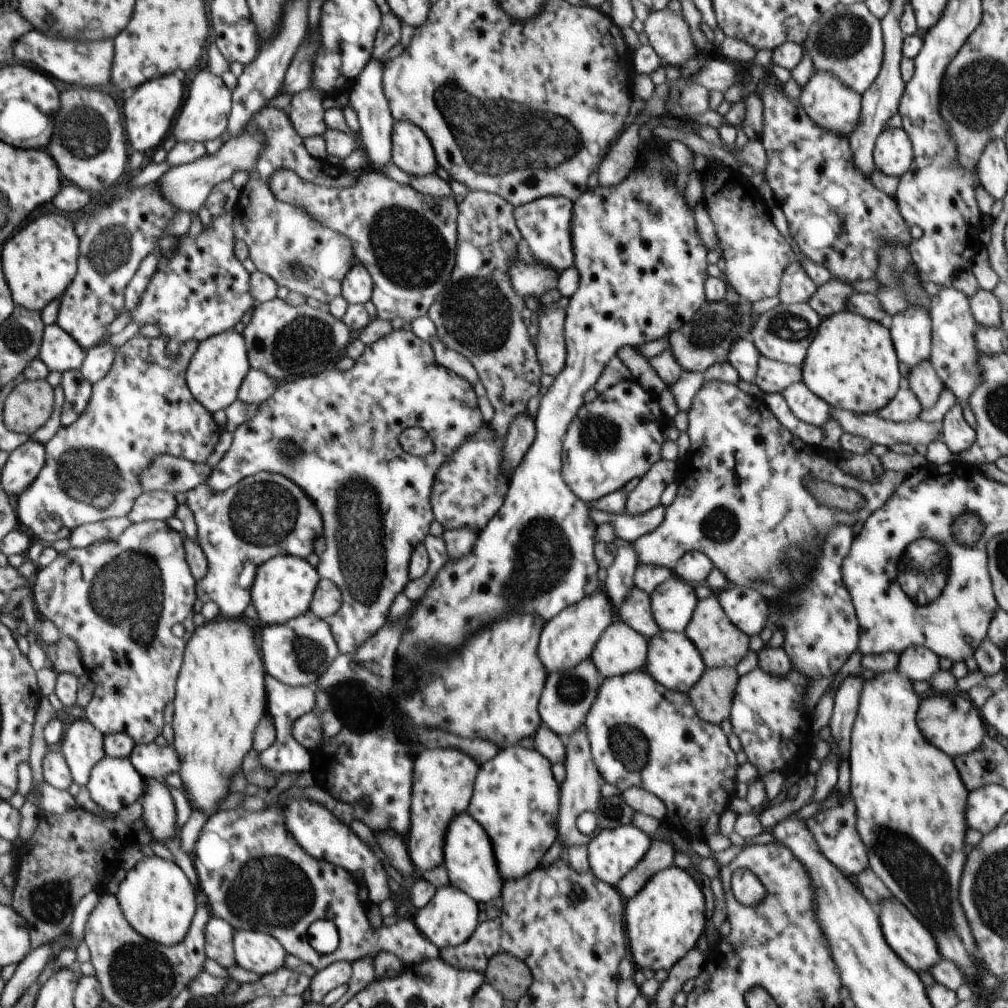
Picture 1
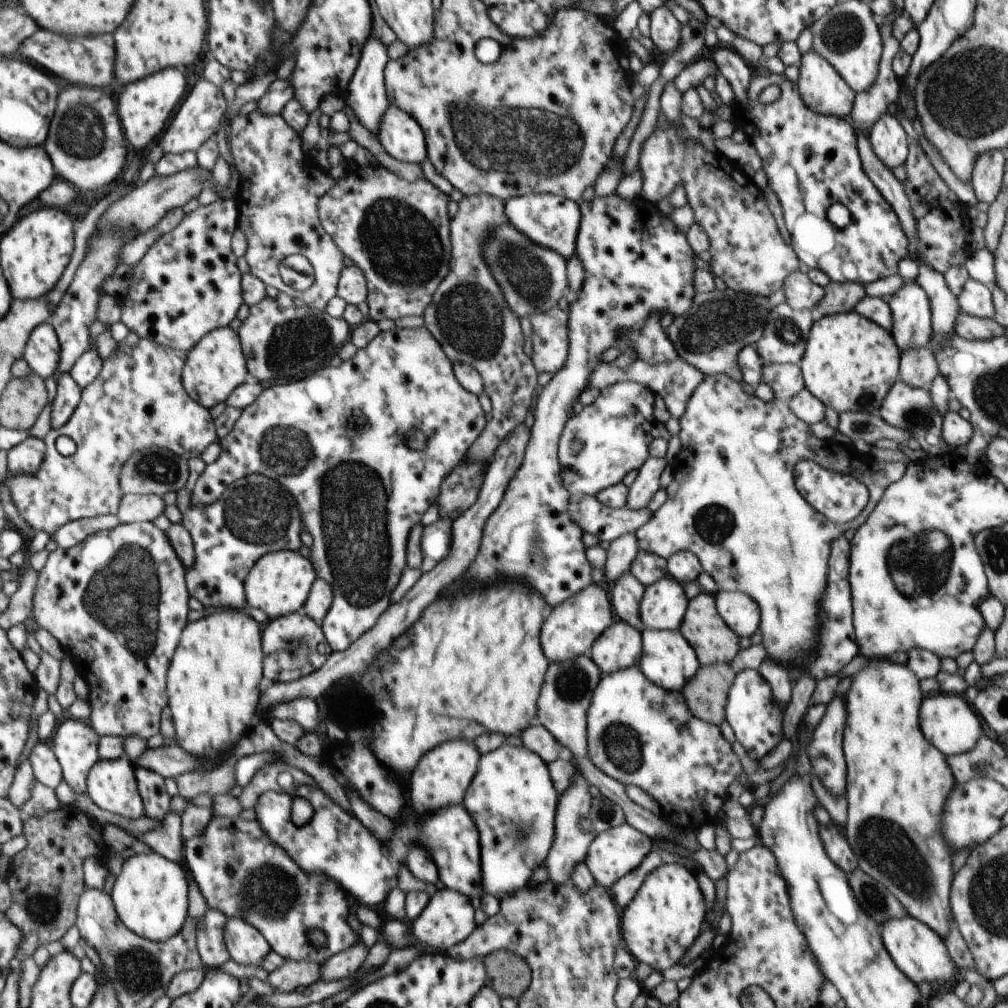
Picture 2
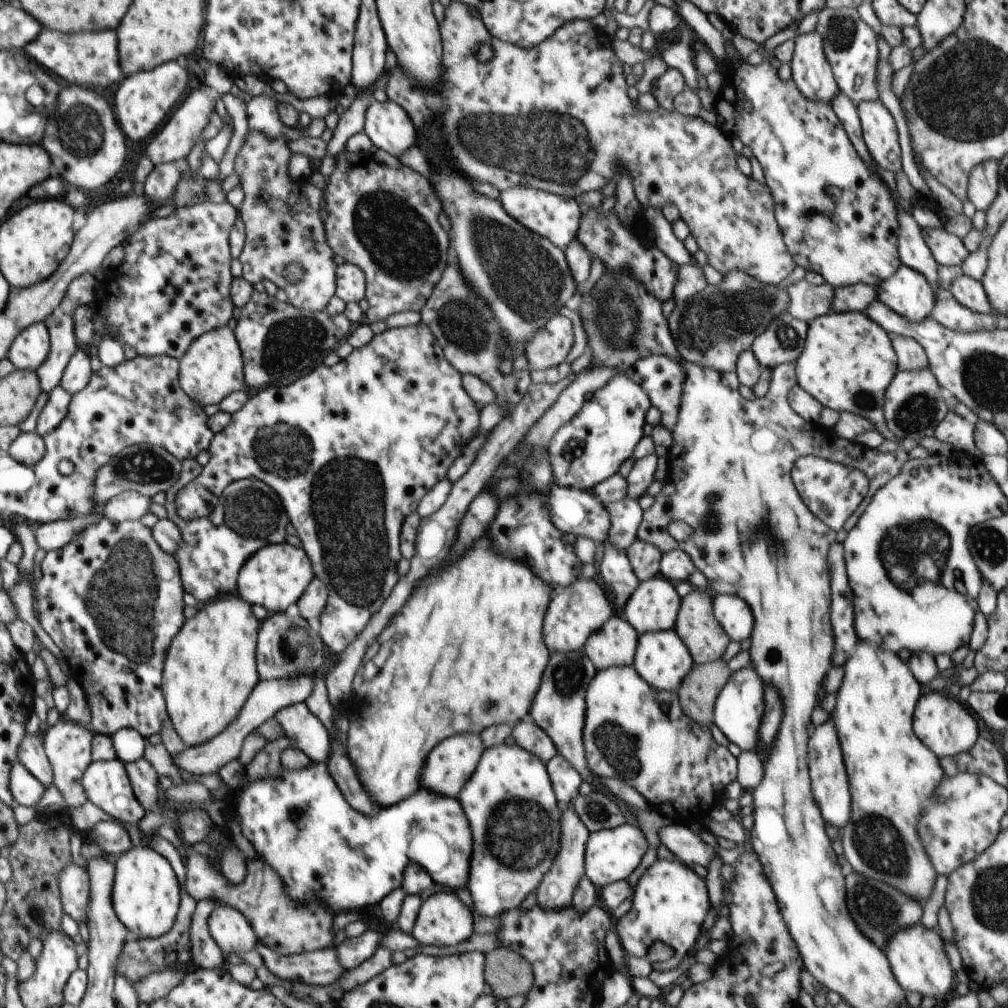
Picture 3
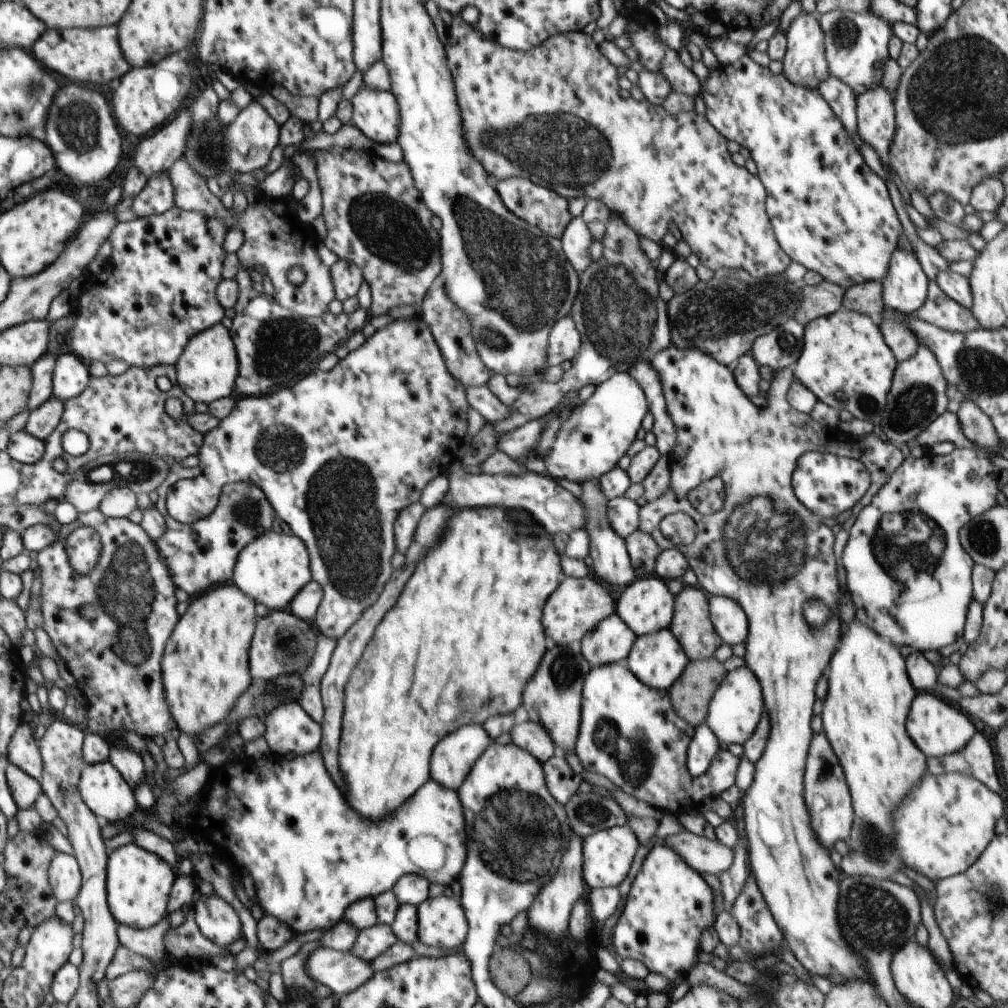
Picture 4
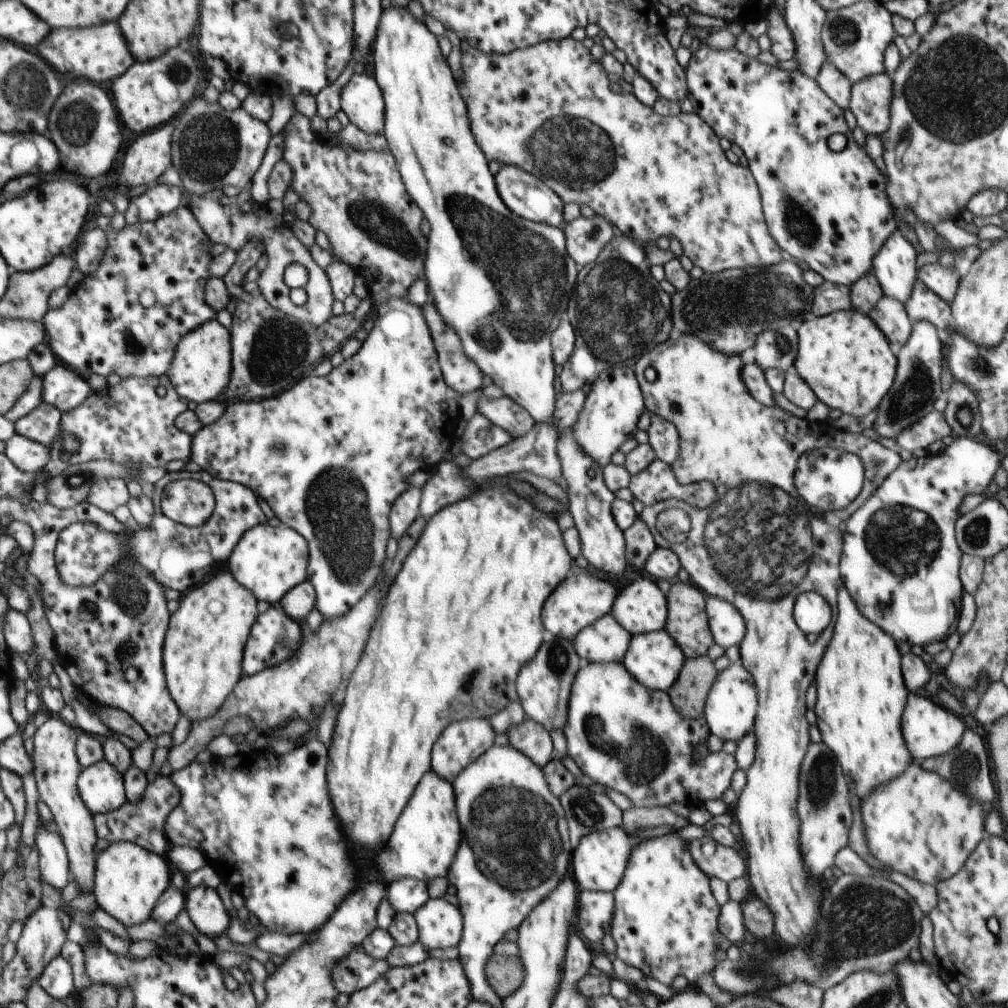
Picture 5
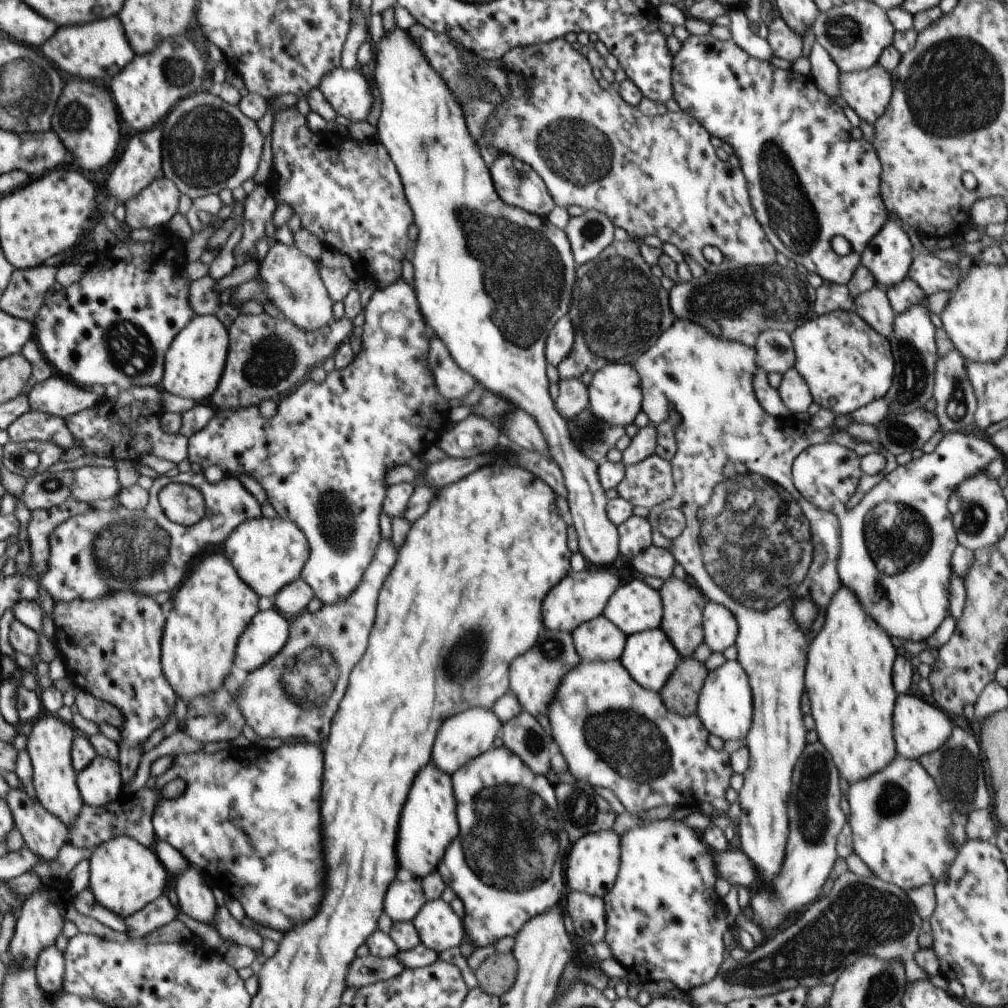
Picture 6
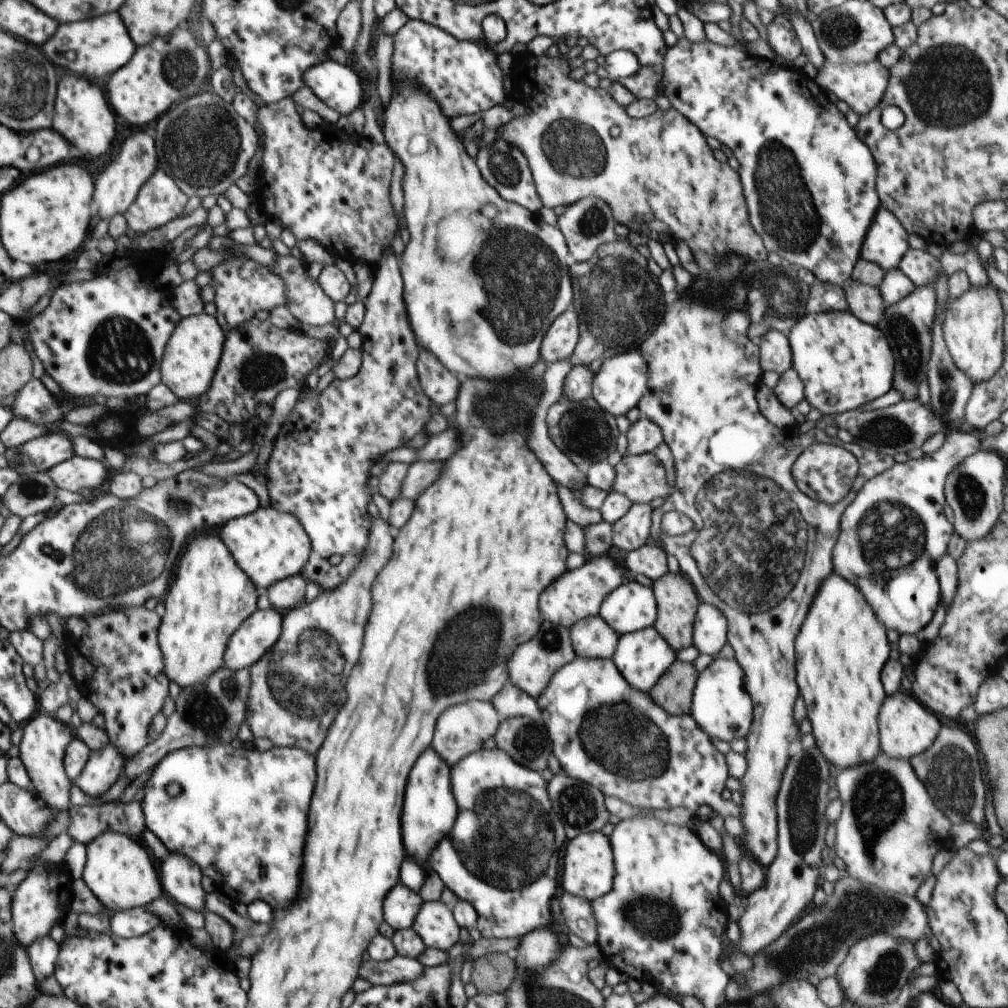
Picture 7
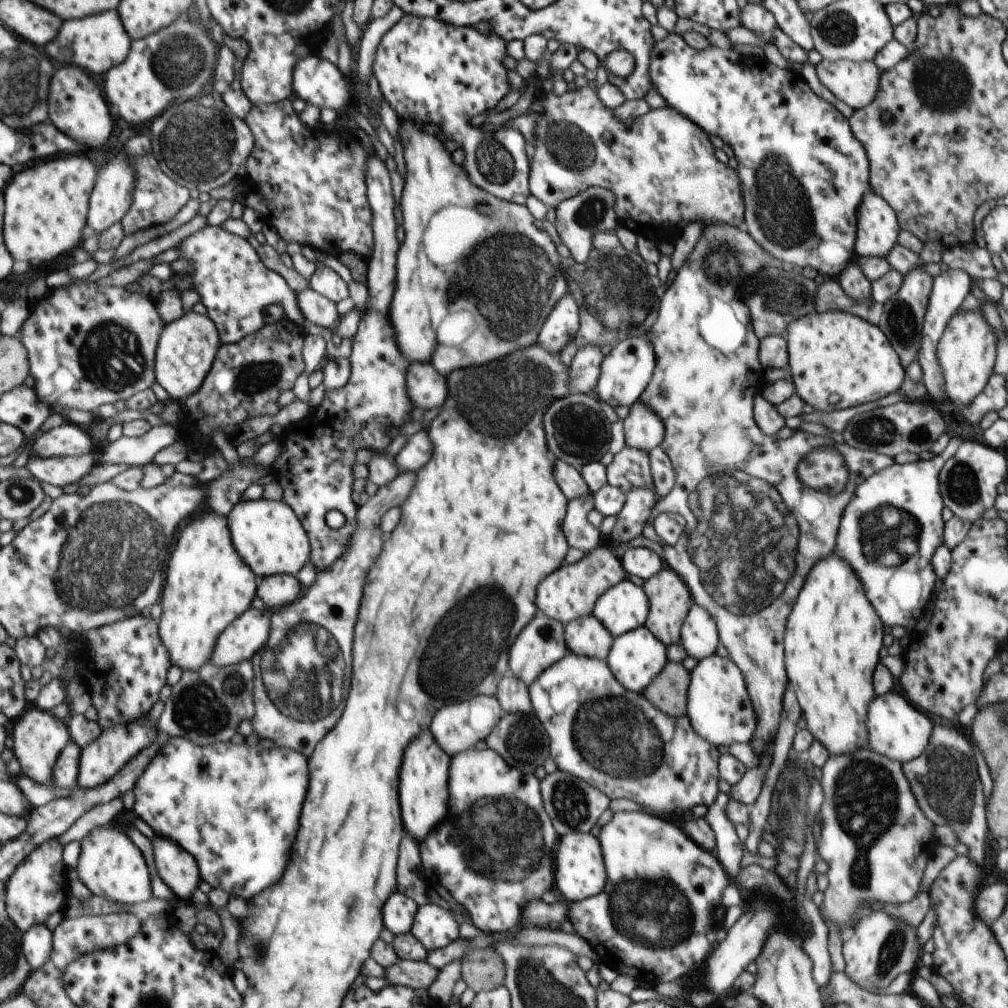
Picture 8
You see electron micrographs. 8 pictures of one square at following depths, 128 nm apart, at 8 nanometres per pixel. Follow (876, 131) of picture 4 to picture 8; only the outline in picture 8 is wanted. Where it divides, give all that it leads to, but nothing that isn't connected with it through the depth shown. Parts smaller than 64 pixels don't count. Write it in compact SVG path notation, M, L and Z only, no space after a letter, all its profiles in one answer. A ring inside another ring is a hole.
M822 59L815 70L818 80L854 111L869 105L877 97L882 70L873 60L857 63L846 59Z

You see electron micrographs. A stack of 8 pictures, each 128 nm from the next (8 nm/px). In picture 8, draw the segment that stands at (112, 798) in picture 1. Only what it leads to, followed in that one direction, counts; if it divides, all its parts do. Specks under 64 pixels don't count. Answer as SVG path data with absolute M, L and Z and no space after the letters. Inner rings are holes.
M145 715L142 719L127 725L114 725L110 729L104 729L101 735L88 746L81 748L79 760L79 773L76 784L83 789L96 789L112 780L129 760L136 757L142 749L153 744L156 738L157 727L145 723Z

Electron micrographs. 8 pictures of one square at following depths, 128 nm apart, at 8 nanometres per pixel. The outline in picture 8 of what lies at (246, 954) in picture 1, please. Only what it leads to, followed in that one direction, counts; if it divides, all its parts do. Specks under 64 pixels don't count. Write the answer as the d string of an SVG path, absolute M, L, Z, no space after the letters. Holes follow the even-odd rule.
M156 835L151 841L157 874L178 899L188 900L200 884L197 859L171 839Z

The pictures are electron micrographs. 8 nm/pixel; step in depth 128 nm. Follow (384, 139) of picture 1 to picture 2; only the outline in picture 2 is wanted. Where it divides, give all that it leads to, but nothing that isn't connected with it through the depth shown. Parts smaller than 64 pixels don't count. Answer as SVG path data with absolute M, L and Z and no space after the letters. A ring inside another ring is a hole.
M371 34L367 39L367 43L362 47L361 57L351 78L348 94L345 98L346 104L354 111L353 114L358 122L375 136L379 134L381 120L390 105L387 99L384 78L385 66L390 57L387 54L386 46Z

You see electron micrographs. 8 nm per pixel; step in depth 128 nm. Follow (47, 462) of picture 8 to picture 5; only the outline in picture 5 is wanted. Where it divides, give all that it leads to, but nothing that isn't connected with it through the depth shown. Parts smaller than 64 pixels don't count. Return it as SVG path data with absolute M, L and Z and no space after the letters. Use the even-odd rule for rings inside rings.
M100 479L94 482L87 501L107 513L112 513L118 506L127 505L130 497L122 479Z

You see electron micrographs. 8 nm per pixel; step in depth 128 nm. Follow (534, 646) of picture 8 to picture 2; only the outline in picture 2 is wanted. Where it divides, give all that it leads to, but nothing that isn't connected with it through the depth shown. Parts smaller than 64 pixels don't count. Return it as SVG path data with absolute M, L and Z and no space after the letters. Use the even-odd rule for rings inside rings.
M580 655L566 661L550 663L545 674L544 684L537 700L537 716L562 746L566 754L572 754L574 764L592 786L599 788L602 795L615 802L624 811L627 824L653 839L660 836L668 842L676 842L676 829L666 818L656 816L649 810L632 802L625 791L625 785L604 774L589 757L587 751L587 710L593 692L600 682L602 672L588 655Z

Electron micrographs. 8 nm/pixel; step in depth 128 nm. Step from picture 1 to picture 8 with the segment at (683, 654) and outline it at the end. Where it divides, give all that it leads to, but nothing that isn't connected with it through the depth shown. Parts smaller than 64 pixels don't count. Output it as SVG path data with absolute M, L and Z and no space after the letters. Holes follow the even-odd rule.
M641 626L625 632L614 639L606 662L612 674L626 687L626 690L643 693L645 688L662 672L668 662L666 645L660 642L648 628Z

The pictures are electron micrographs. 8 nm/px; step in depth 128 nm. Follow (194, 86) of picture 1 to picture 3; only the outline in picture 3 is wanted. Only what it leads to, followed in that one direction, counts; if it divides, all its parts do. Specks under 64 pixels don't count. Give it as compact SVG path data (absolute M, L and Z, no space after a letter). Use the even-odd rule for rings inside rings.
M202 87L190 90L186 100L174 111L173 117L158 131L156 137L150 139L145 154L155 164L171 163L188 156L188 152L194 148L194 144L200 140L202 130L210 122L210 114L214 114L214 98L208 96Z

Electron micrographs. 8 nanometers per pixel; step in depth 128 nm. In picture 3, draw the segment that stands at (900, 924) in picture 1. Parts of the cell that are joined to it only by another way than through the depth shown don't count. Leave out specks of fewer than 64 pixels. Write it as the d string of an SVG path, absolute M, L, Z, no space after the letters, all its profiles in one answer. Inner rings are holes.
M916 923L897 930L897 933L886 941L883 950L898 984L905 992L918 992L923 997L933 996L937 1000L951 989L956 972L948 961L944 941L939 933L938 929L929 929L922 923Z

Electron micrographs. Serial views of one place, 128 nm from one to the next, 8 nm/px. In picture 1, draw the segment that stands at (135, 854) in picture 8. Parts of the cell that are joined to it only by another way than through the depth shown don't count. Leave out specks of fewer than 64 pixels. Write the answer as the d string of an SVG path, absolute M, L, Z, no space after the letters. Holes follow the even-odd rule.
M144 857L126 873L117 892L125 917L141 935L167 947L180 945L197 914L196 892L186 873L174 861Z

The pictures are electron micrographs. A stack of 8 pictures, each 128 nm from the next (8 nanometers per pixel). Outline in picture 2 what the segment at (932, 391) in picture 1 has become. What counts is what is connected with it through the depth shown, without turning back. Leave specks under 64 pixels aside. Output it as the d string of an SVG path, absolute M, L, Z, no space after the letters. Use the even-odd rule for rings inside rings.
M930 348L902 351L899 362L900 381L914 388L928 390L938 374L937 360Z

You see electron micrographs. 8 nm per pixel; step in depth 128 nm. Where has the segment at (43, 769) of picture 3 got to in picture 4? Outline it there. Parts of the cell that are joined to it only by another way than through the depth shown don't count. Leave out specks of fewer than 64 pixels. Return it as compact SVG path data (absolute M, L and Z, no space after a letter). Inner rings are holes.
M26 723L16 730L8 751L10 760L20 770L43 782L43 760L34 739L33 724Z

